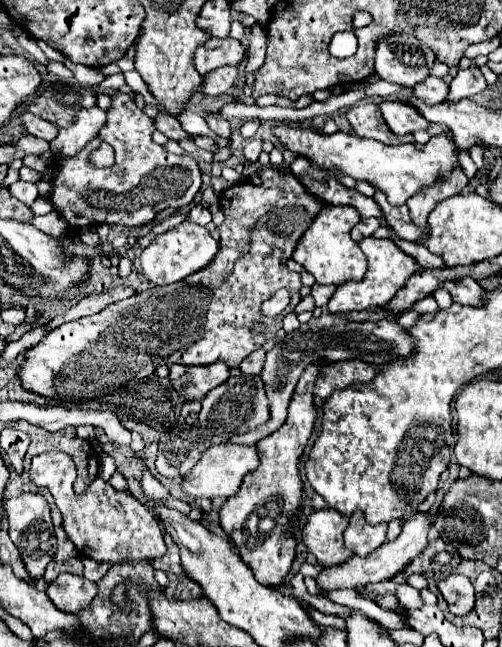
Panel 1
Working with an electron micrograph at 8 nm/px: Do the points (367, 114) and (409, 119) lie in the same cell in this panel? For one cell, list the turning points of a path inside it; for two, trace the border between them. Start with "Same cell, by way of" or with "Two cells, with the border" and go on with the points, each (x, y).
Two cells, with the border (378, 106), (381, 116), (384, 118), (385, 124), (388, 125), (392, 133), (395, 133), (397, 136), (412, 134)

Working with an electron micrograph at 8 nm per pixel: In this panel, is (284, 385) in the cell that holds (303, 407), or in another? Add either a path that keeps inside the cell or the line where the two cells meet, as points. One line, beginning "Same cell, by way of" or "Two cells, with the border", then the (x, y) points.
Two cells, with the border (256, 446), (260, 439), (271, 435), (286, 422), (288, 407), (294, 394), (294, 389), (302, 373), (308, 368), (308, 365), (316, 363), (325, 364)

